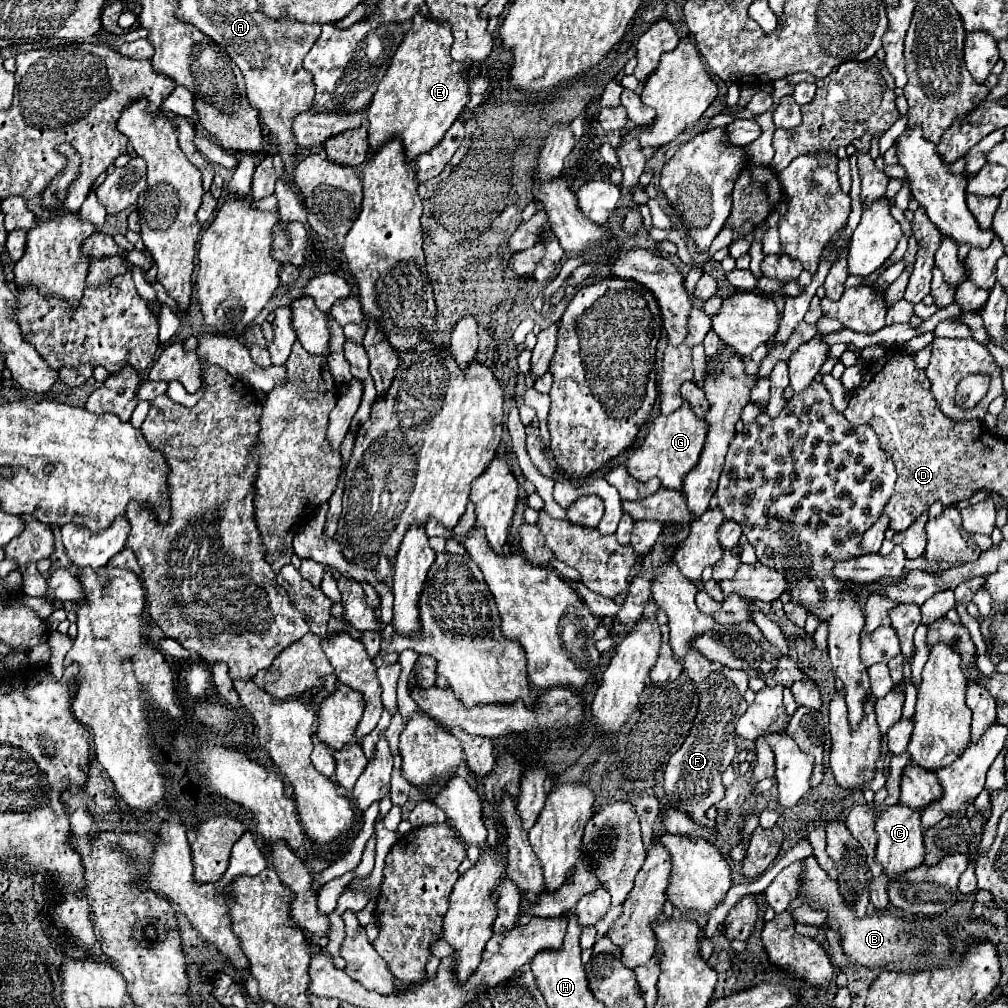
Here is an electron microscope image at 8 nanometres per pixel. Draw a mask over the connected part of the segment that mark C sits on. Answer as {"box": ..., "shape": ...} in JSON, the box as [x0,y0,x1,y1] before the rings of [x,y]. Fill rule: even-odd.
{"box":[875,804,925,880],"shape":[[[895,804],[879,816],[875,830],[879,834],[875,860],[881,866],[885,866],[885,876],[889,880],[895,880],[897,876],[901,876],[901,874],[905,874],[905,872],[923,864],[925,848],[923,848],[923,832],[921,832],[921,822],[919,822],[919,812],[917,810],[911,810],[903,804]]]}

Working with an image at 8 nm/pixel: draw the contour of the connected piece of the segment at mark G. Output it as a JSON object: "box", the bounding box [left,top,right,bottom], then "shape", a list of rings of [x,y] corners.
{"box":[627,402,709,490],"shape":[[[683,402],[683,406],[671,414],[657,416],[643,442],[637,444],[633,454],[629,456],[627,472],[641,482],[647,482],[649,478],[659,478],[665,488],[681,490],[681,480],[693,470],[693,466],[697,466],[707,428],[709,424],[695,416],[693,408],[689,408],[689,402]]]}

